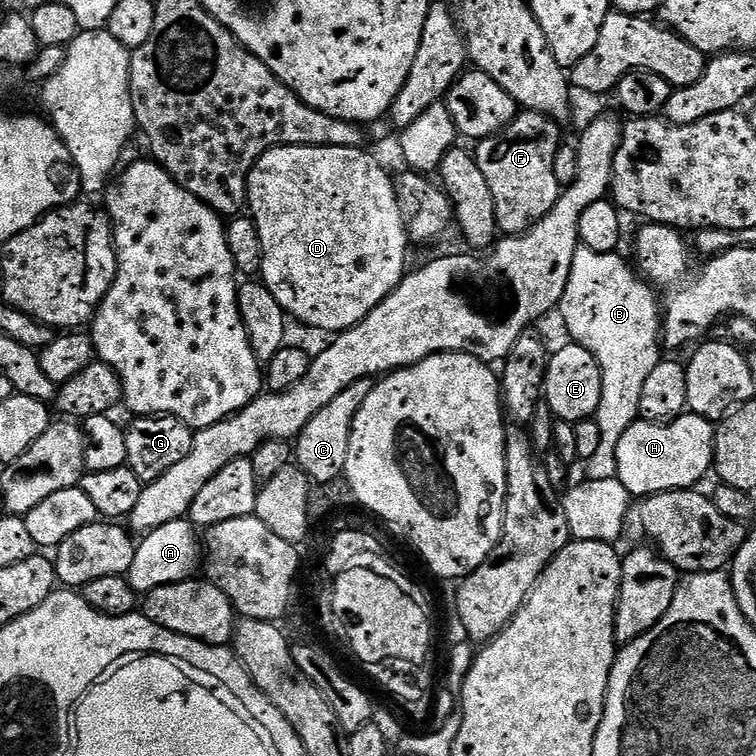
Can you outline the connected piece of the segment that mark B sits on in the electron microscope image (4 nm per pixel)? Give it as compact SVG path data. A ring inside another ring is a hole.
M581 245L576 248L574 262L570 262L570 278L566 278L566 290L558 305L560 320L569 332L573 343L583 346L594 354L602 370L602 402L596 411L595 419L601 431L601 441L592 458L585 461L585 477L589 480L608 480L617 477L617 446L622 434L639 419L643 383L650 370L662 359L662 306L657 291L620 256L621 253L599 252Z

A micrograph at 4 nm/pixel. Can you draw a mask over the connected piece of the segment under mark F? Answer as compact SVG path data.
M520 110L501 132L495 132L493 136L488 136L475 145L474 155L478 170L482 170L486 183L490 186L490 194L494 194L496 226L504 236L517 236L520 232L530 230L530 226L546 218L554 202L558 202L562 186L558 178L554 178L554 154L562 143L560 128L561 125L550 116Z

